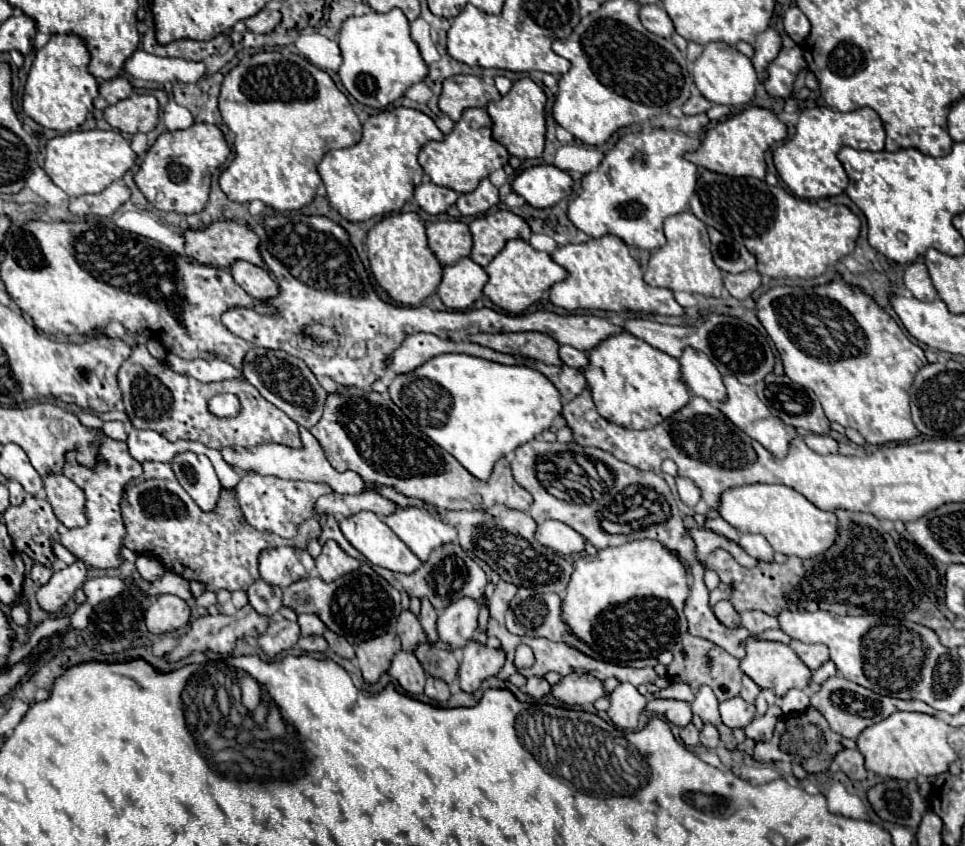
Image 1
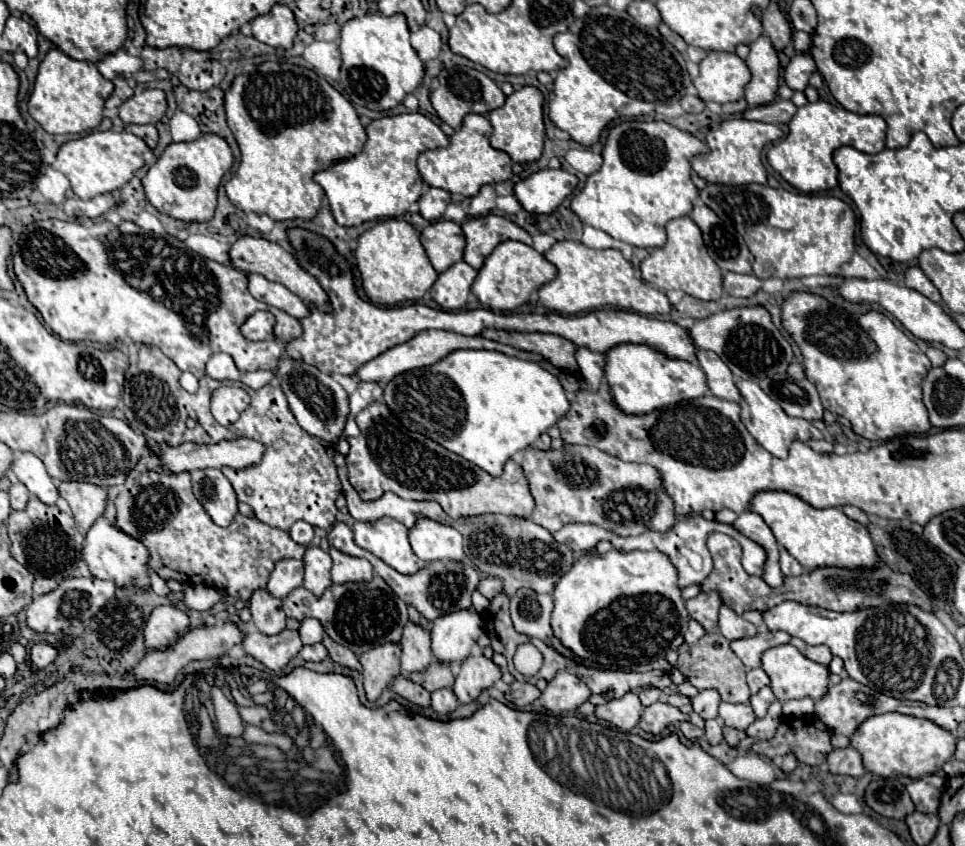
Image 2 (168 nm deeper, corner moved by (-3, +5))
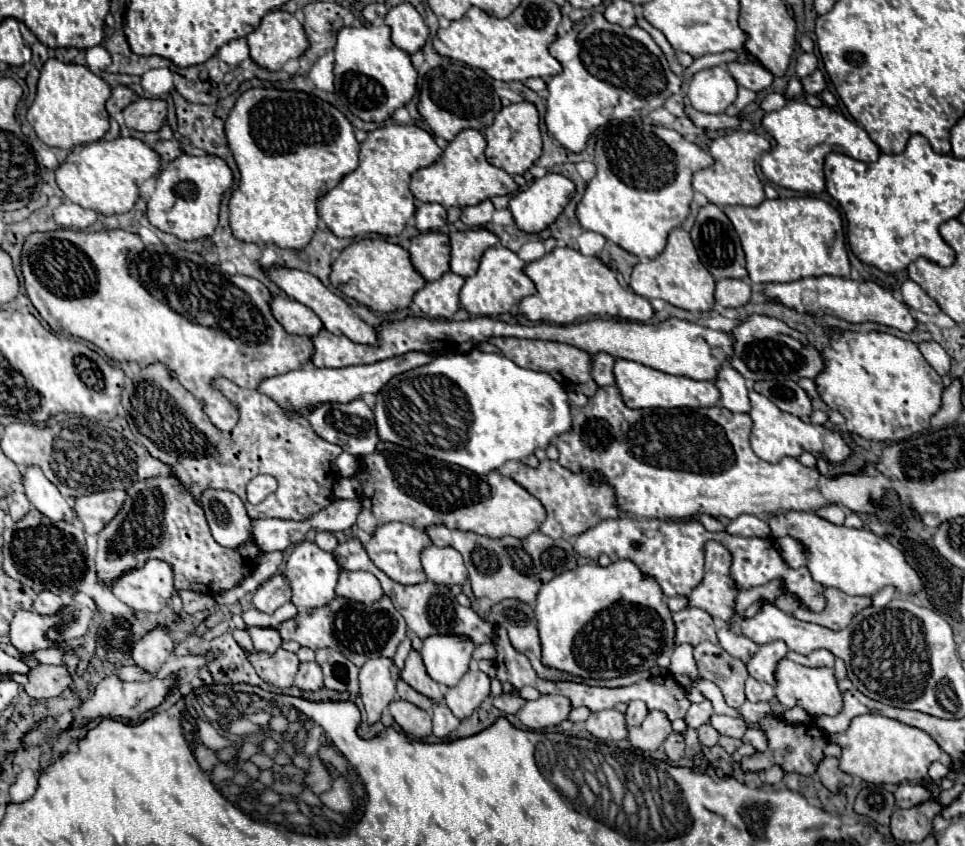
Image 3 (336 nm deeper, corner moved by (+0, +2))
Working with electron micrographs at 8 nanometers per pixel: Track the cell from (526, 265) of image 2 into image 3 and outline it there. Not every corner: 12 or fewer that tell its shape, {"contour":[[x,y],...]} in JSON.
{"contour":[[509,248],[485,250],[461,288],[461,308],[497,316],[533,292]]}

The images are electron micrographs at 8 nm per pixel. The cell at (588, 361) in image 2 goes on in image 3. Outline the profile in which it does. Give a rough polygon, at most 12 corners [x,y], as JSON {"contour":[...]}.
{"contour":[[599,352],[593,356],[591,376],[597,386],[615,384],[615,358]]}

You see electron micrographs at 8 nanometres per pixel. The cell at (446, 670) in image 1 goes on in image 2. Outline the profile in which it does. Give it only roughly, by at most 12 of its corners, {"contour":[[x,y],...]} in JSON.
{"contour":[[432,659],[424,673],[404,673],[406,679],[430,693],[450,689],[450,665]]}

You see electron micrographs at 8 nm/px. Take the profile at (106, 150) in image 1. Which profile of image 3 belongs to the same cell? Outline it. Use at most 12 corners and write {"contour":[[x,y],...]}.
{"contour":[[137,138],[91,142],[55,170],[71,202],[131,210],[161,158]]}

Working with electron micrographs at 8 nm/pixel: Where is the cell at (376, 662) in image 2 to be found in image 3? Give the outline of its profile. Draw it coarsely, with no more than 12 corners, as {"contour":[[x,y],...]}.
{"contour":[[371,658],[359,670],[367,722],[397,698],[399,668]]}

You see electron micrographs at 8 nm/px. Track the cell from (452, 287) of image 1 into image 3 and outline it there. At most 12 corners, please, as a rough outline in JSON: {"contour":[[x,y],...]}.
{"contour":[[445,272],[419,290],[413,302],[431,318],[459,310],[465,278]]}

